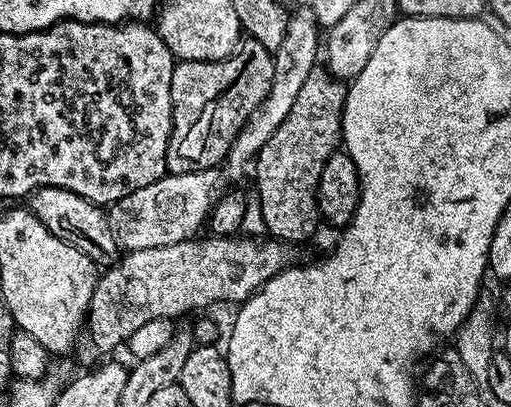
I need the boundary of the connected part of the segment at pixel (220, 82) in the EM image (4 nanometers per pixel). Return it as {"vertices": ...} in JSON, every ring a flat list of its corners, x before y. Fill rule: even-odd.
{"vertices":[[248,37,242,38,237,50,226,59,178,62,171,73,173,128,167,145,166,172,182,175,224,164,235,137,263,97,267,97,272,76,271,52]]}

